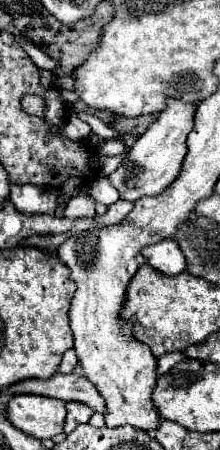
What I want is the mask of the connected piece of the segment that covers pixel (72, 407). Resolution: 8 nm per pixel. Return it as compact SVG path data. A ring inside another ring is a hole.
M67 402L67 418L65 418L65 428L63 432L69 434L73 432L79 424L89 422L89 418L93 416L93 408L89 408L83 402Z

